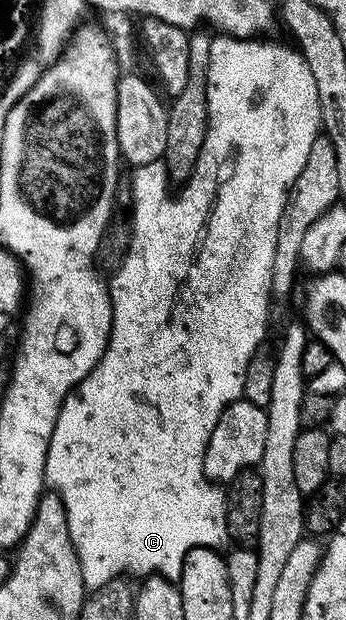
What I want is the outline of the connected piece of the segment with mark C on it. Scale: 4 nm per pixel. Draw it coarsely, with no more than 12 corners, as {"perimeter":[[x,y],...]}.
{"perimeter":[[213,36],[175,197],[132,172],[106,351],[46,451],[85,590],[229,540],[204,476],[321,136]]}

